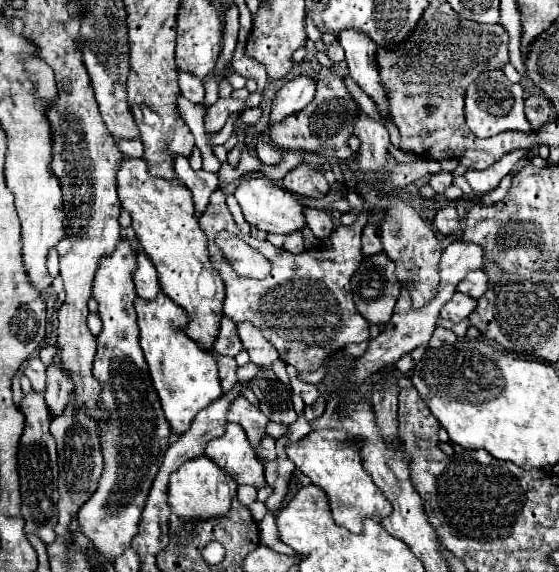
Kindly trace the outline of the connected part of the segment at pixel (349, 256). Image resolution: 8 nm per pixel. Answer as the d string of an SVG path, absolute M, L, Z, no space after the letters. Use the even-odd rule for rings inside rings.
M216 189L210 197L210 205L206 209L206 213L200 217L200 227L208 237L208 249L212 255L212 265L218 269L224 285L226 285L226 299L224 299L224 315L238 321L250 321L254 323L254 327L258 327L262 331L262 335L278 349L280 359L286 365L292 365L296 371L316 371L326 357L330 357L334 351L344 349L350 343L362 343L368 339L368 323L366 319L362 319L354 307L352 301L352 293L350 293L350 281L354 275L354 269L358 269L358 263L362 263L362 245L360 245L360 235L364 225L368 223L368 217L374 213L374 205L364 203L358 219L350 225L338 225L332 233L332 243L334 249L312 249L312 251L304 251L300 255L292 255L288 251L276 249L272 247L268 241L258 241L250 235L242 235L242 239L252 245L254 249L258 249L262 255L268 257L268 261L272 263L272 273L268 275L268 279L258 281L258 279L250 279L250 277L240 277L236 273L232 273L232 267L228 263L222 261L220 249L216 247L216 235L226 229L226 231L239 234L238 228L233 220L233 217L228 211L226 205L226 195L222 189Z

